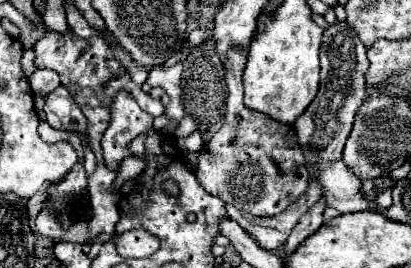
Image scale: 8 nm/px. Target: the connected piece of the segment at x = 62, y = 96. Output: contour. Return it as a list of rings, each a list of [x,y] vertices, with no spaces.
[[[63,85],[47,95],[45,113],[47,113],[47,123],[55,129],[85,131],[85,127],[87,127],[81,109],[75,105],[71,93],[67,93],[67,89],[63,89]]]

